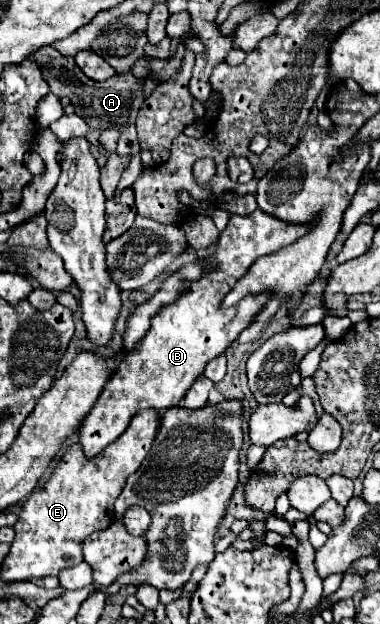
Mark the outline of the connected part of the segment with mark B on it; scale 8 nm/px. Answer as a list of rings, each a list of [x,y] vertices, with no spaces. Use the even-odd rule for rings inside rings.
[[[260,210],[250,216],[230,216],[226,230],[220,232],[218,248],[210,256],[210,260],[218,262],[216,272],[210,272],[204,280],[192,284],[192,292],[188,292],[180,304],[162,308],[152,318],[152,326],[140,346],[126,356],[116,374],[106,382],[90,414],[84,418],[80,426],[80,446],[86,458],[94,458],[114,442],[140,410],[164,412],[166,408],[180,404],[196,376],[204,372],[206,362],[220,356],[238,338],[238,334],[254,322],[256,314],[268,302],[268,296],[246,296],[236,308],[224,310],[220,308],[222,298],[234,288],[238,278],[246,274],[256,258],[292,244],[304,236],[306,230],[306,226],[284,224]]]

